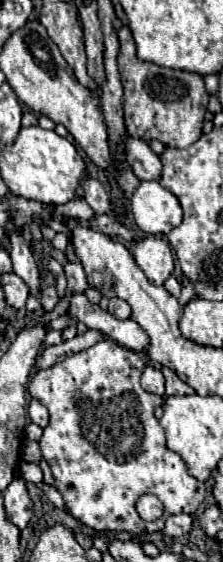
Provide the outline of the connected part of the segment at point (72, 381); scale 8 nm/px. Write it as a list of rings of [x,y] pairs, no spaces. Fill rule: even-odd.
[[[103,340],[47,370],[37,370],[27,386],[29,394],[39,398],[49,410],[49,424],[43,430],[39,444],[43,458],[55,476],[55,488],[61,492],[69,512],[95,532],[161,532],[169,516],[193,514],[205,498],[205,484],[191,478],[183,458],[165,444],[165,432],[153,414],[155,408],[163,404],[163,398],[149,394],[139,386],[143,368],[145,360],[141,354],[127,350],[115,340]],[[145,492],[155,494],[165,504],[165,512],[159,520],[145,522],[135,510],[135,500]]]

